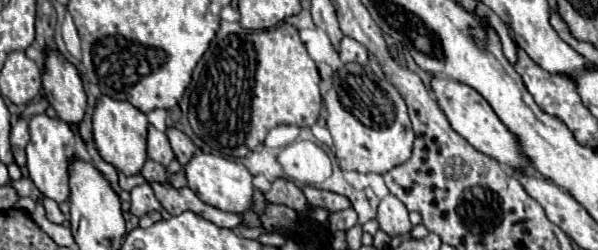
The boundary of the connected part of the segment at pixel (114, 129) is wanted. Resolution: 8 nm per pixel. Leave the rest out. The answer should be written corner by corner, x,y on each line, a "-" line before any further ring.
102,97
94,111
94,143
100,157
114,165
126,177
140,175
144,161
148,159
146,149
146,135
148,135
148,119
142,111
138,111
128,101
116,101
110,97

